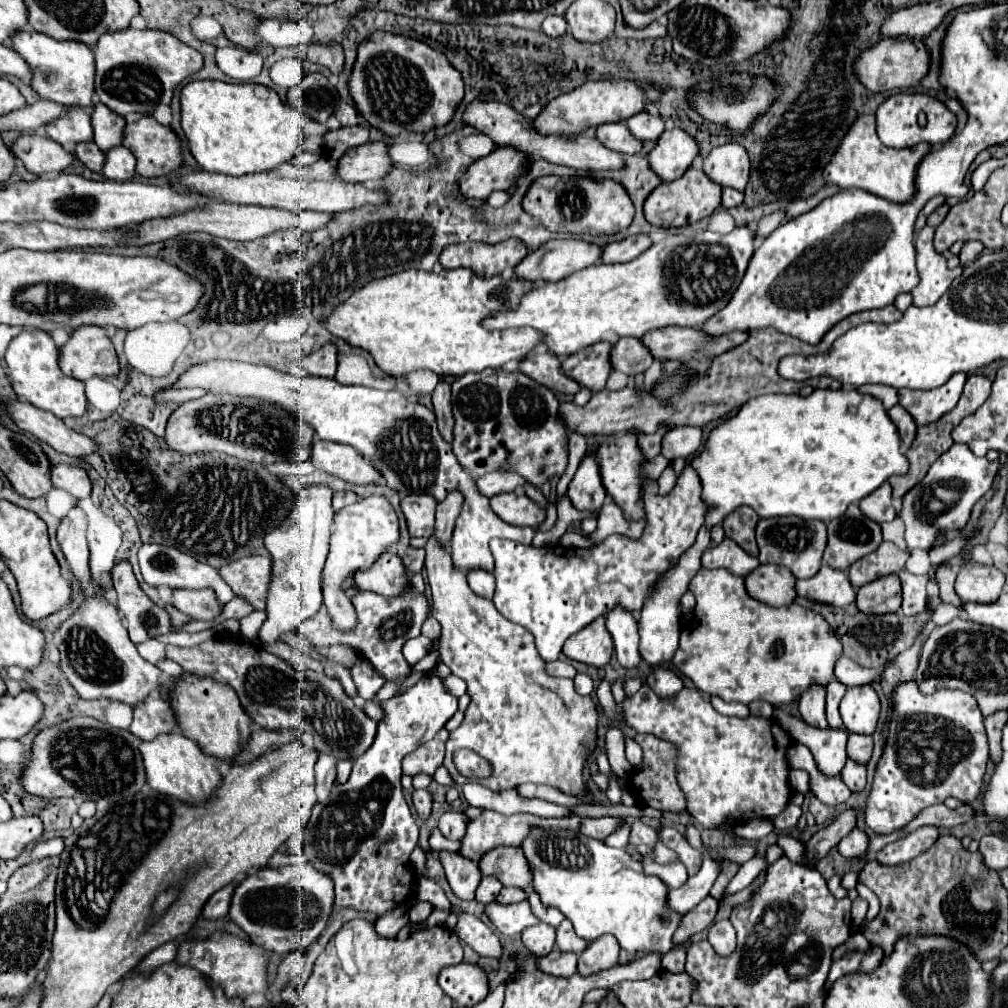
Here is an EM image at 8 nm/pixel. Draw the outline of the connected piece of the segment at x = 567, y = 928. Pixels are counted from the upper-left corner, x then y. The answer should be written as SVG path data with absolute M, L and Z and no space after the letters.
M564 920L558 930L556 930L556 946L562 950L562 952L574 952L574 954L580 954L588 942L580 936L576 936L574 932L574 926L570 920Z

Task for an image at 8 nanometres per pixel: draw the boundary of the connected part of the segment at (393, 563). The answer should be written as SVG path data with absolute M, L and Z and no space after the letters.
M382 554L376 564L364 572L354 576L360 590L370 590L386 598L394 598L404 590L410 590L410 578L406 576L406 568L396 554Z

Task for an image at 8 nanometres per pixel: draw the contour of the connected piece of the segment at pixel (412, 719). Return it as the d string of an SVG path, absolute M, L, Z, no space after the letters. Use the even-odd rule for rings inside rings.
M436 672L424 674L412 688L408 688L402 694L396 694L394 698L382 702L382 708L386 712L384 720L378 724L378 734L374 744L364 752L364 756L354 760L352 774L346 784L334 786L328 802L320 802L314 806L310 822L306 826L306 842L304 842L304 854L312 862L312 866L324 874L330 874L336 884L336 902L334 906L348 906L358 910L372 910L378 916L382 916L386 910L408 904L410 894L414 898L414 872L410 862L410 852L418 844L418 826L410 814L410 808L402 794L398 794L398 764L404 760L406 754L422 746L424 742L432 740L444 724L456 714L458 710L458 698L450 694L444 686L444 680L436 676ZM392 836L390 844L384 846L384 854L374 854L380 840L388 840Z

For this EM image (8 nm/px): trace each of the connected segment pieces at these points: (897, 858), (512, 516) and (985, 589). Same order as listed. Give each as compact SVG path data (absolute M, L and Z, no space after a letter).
M924 826L912 832L910 836L884 846L884 850L880 850L876 858L878 862L884 862L884 864L908 862L910 858L916 858L918 854L926 852L936 842L936 838L938 838L938 830L934 826Z
M500 494L492 500L492 510L512 526L538 528L546 520L546 508L532 502L526 494Z
M966 562L956 578L956 594L962 602L990 604L994 602L1004 586L1004 574L994 566L978 562Z

